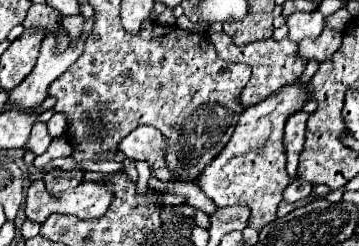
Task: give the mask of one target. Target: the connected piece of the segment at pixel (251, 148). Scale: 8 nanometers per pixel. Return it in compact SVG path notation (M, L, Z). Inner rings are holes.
M295 82L289 88L269 96L261 104L245 108L227 146L193 180L217 206L239 204L251 208L249 226L253 230L261 230L265 224L275 220L277 206L283 198L281 194L291 182L285 172L283 124L291 114L301 110L307 100L309 98L305 96L305 86L299 86L299 82Z

